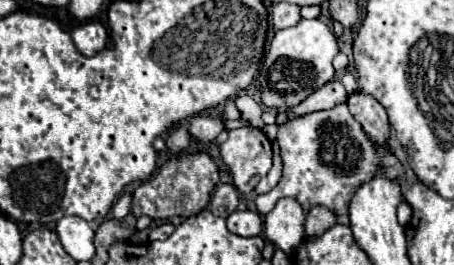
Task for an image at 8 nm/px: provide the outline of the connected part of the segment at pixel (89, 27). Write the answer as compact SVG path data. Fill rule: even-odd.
M83 22L71 32L71 38L81 54L95 56L97 52L101 52L105 48L109 36L101 22Z

